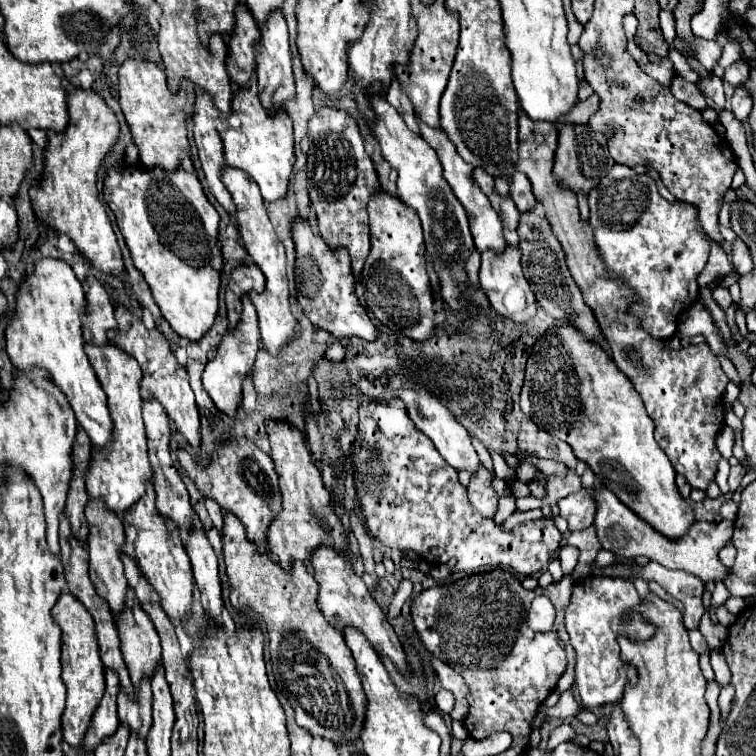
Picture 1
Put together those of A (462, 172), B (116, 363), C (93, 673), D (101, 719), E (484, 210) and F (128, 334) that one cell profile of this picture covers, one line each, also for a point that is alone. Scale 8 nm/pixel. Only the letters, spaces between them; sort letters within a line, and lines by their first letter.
A E
B
C
D
F

